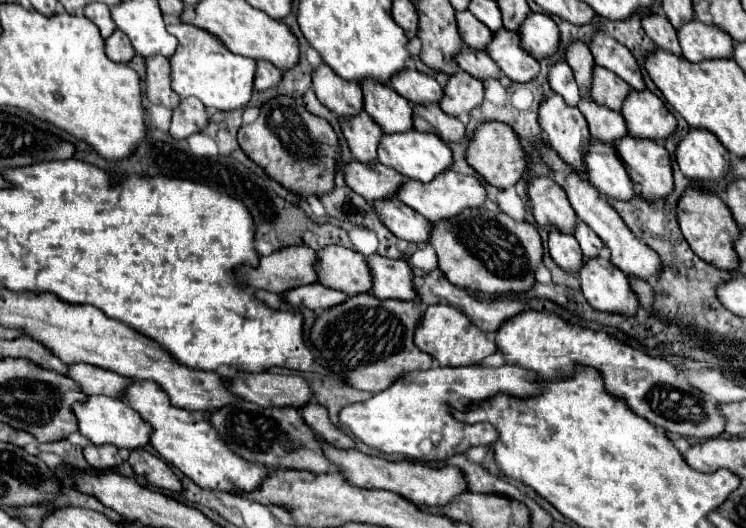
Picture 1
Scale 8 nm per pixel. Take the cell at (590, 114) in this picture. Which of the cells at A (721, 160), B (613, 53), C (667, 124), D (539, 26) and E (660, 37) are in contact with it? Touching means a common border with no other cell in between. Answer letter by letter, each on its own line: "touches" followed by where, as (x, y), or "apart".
A: apart
B: apart
C: touches (624, 122)
D: apart
E: apart

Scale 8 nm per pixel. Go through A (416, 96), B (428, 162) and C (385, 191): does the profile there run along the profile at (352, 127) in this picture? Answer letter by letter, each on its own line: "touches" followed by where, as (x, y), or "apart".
A: apart
B: touches (378, 145)
C: touches (364, 162)

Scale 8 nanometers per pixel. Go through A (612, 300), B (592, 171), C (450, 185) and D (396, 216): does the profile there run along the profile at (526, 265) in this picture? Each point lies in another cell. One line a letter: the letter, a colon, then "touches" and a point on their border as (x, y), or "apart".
A: apart
B: apart
C: touches (458, 214)
D: touches (429, 232)

